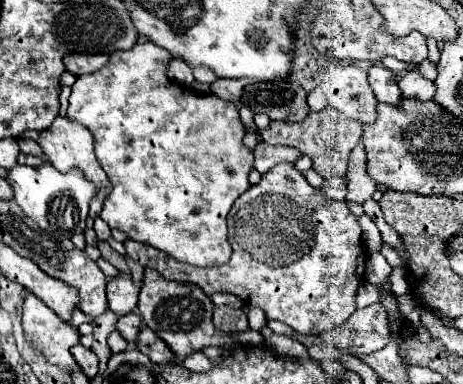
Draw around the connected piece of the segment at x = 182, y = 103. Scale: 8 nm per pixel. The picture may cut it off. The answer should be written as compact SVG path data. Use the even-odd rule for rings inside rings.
M153 42L135 44L131 50L125 50L125 52L121 50L121 52L111 54L111 62L103 70L99 70L95 74L83 74L83 78L77 78L77 82L73 84L73 92L69 96L67 116L91 130L91 134L95 138L95 156L113 184L113 190L103 204L101 218L111 228L119 228L121 232L125 232L129 240L139 240L143 244L149 244L149 246L177 258L179 262L185 262L191 266L217 266L231 258L231 246L227 242L227 224L225 224L227 220L225 218L227 218L233 202L251 186L249 172L253 170L253 150L249 150L243 144L245 128L239 118L239 108L233 102L217 98L215 94L203 96L203 94L193 94L185 86L175 86L175 82L167 80L167 76L165 76L165 68L167 68L169 60L171 58L167 58L167 50L159 50L159 46L155 46Z

